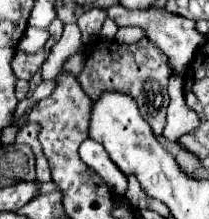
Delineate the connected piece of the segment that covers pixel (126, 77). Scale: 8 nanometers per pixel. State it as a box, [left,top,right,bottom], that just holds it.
[77,39,169,137]

